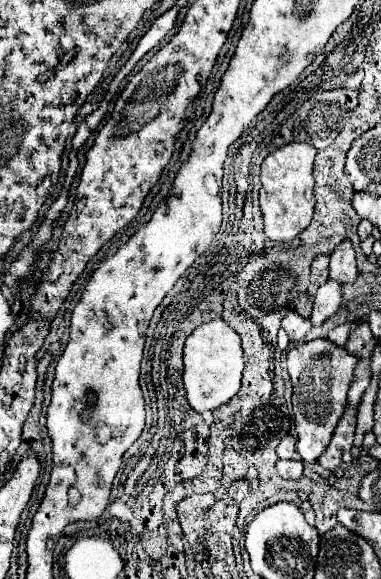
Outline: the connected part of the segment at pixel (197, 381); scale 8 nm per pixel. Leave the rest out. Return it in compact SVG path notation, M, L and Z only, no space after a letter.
M221 318L197 328L183 348L183 384L187 392L187 402L193 410L205 412L215 410L227 400L231 400L241 388L243 372L243 350L239 334L229 328Z

